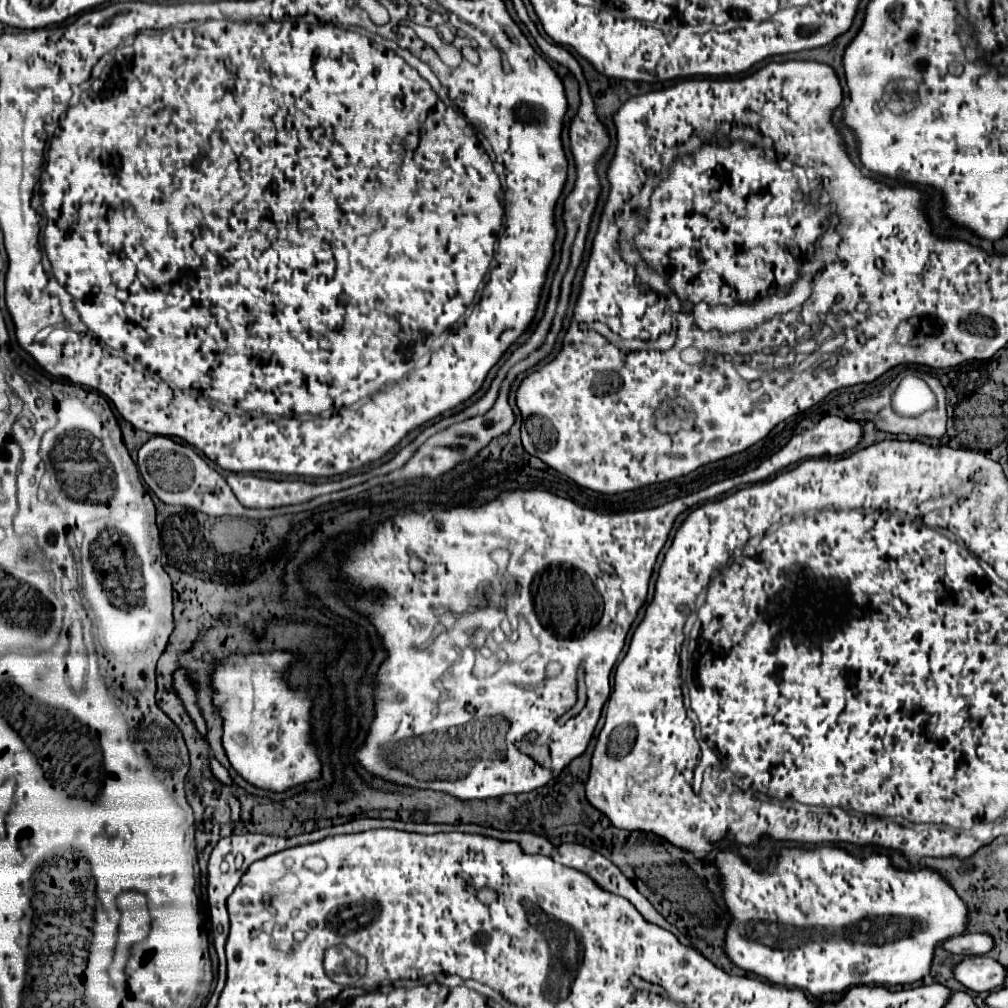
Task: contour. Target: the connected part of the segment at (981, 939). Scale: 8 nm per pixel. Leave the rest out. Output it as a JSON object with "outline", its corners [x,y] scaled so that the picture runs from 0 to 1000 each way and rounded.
{"outline":[[[968,925],[968,927],[954,927],[948,931],[942,931],[937,940],[946,944],[946,946],[956,946],[956,948],[974,948],[978,946],[978,942],[982,942],[982,938],[986,938],[984,929]]]}

